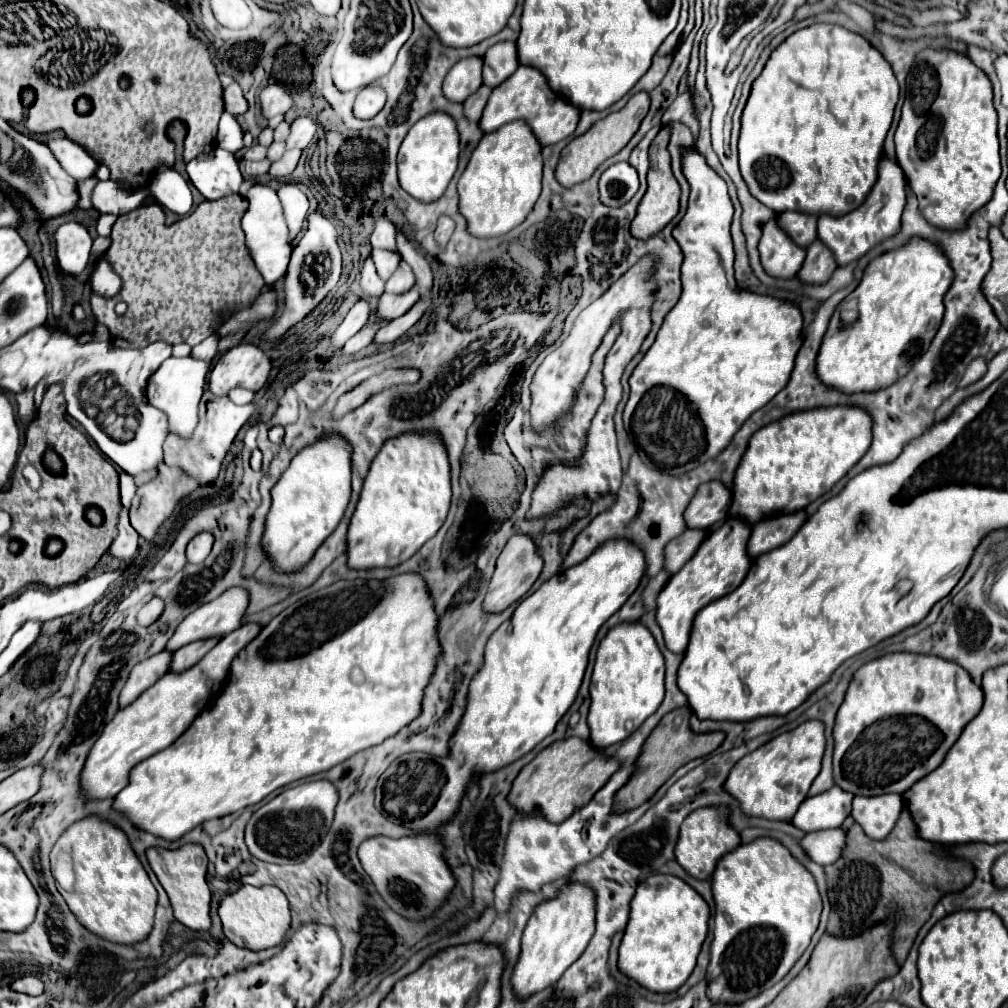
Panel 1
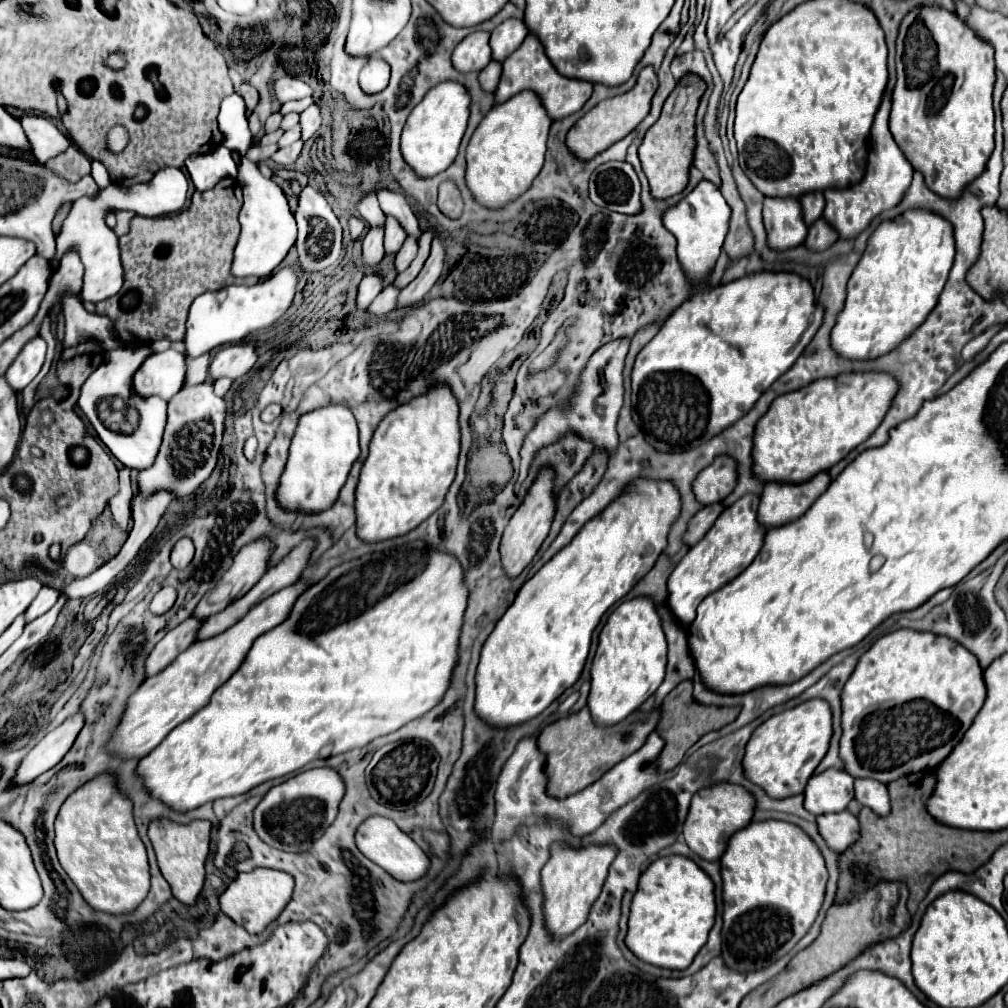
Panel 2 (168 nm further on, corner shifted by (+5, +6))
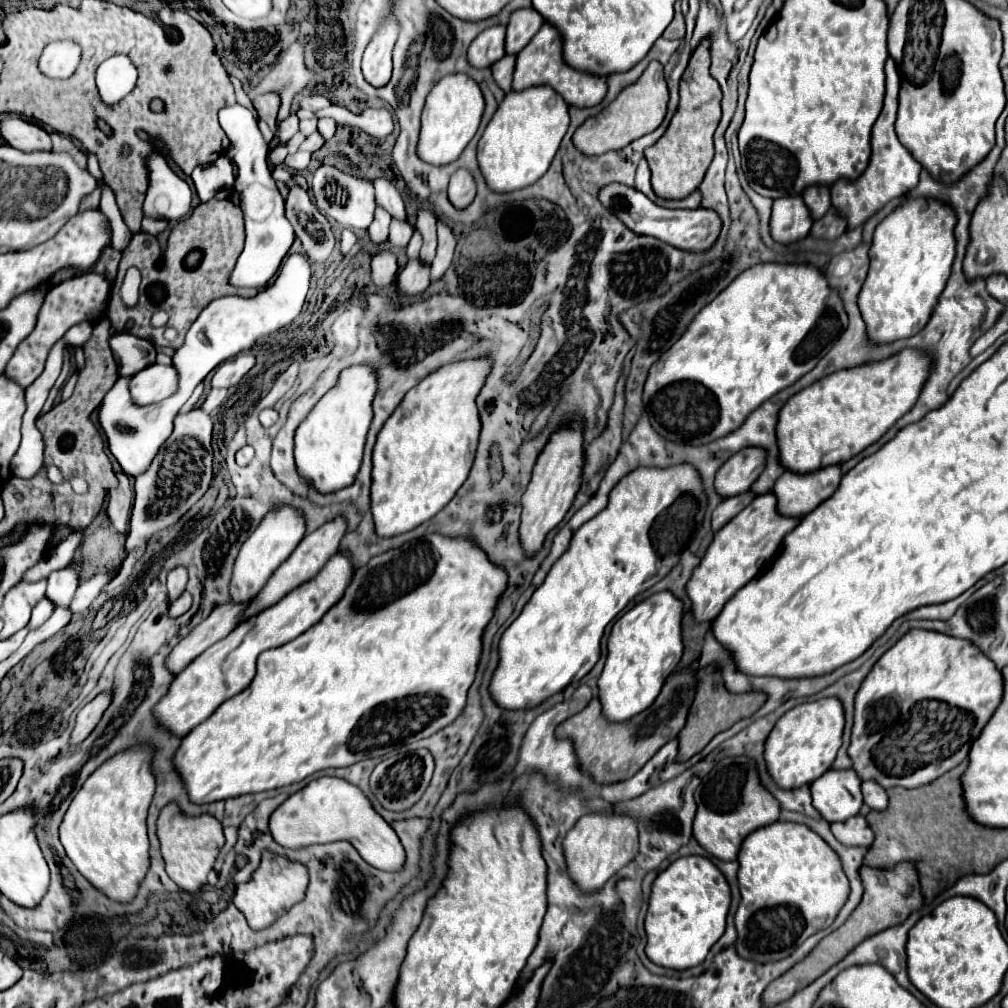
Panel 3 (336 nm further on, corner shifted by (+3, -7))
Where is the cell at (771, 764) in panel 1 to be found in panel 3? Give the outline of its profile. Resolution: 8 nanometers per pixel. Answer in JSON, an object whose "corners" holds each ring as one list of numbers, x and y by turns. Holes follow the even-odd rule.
{"corners":[[831,696,797,704,779,718,777,726,771,730,765,742,765,760,769,774,781,788,787,790,817,780,833,766,837,750,843,744,841,740,843,728,845,728,845,710,839,698]]}

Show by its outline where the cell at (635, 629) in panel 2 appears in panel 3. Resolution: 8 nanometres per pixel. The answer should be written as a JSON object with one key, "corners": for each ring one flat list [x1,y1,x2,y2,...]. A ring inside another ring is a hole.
{"corners":[[661,590,635,604,613,624,607,642,609,656,599,678,599,698,611,722,633,718,633,714,653,704,653,698,657,698,665,678,677,668,683,654,681,620,683,602,669,590]]}

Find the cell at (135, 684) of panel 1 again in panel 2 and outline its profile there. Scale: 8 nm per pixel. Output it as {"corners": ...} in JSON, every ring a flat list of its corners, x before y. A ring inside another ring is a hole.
{"corners":[[187,619,175,629,171,629,151,651,145,661,145,677,153,677,163,671,179,653,183,653,191,643,195,643,195,629,199,629,201,621]]}

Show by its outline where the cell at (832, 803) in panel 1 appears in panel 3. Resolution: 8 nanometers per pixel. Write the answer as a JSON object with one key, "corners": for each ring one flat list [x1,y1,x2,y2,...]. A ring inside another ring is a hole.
{"corners":[[853,768,827,770,811,784,813,806,829,822,841,822,855,814,863,804,861,778]]}

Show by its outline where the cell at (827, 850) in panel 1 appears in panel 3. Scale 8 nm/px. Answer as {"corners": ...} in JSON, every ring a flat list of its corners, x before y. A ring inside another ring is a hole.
{"corners":[[857,814,845,822,831,824,833,834,847,846,871,846,873,844,873,830,869,828,865,816]]}

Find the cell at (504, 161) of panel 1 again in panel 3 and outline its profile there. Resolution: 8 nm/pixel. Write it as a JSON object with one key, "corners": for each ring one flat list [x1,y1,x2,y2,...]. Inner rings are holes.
{"corners":[[531,86,521,92,509,90,477,146,477,160,487,186,495,192,513,192,537,182,547,172,567,128,569,104,551,86]]}

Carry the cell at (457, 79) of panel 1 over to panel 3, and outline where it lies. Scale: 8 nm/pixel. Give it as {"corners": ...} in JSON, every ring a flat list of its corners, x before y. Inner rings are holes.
{"corners":[[505,26,483,30,469,46,469,62,473,66,491,66,505,54]]}

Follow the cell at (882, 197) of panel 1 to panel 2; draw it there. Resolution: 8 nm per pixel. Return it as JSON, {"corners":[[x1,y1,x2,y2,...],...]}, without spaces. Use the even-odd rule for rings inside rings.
{"corners":[[885,95,871,129,869,163,867,163,867,173,863,181,859,185,853,185,851,189,831,189,825,193,823,219,827,219,829,225,839,233,839,239,855,239,859,233,863,233,869,227,869,223,879,213,899,205,905,191,909,189,913,167,909,161,905,161,905,155,901,153,897,143,891,139,891,131,887,125,889,109,891,109,891,101,889,101,889,95]]}

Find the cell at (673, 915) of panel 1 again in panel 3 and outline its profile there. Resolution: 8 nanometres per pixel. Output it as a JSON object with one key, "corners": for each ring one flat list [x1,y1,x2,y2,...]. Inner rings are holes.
{"corners":[[685,856,671,862,651,888,645,918,647,956,665,968,685,970,703,964,711,946,725,932,725,918,731,906,731,888,723,872,705,856]]}

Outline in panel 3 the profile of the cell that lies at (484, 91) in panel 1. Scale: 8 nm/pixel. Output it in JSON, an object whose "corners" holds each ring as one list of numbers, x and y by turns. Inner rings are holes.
{"corners":[[505,54,501,60,497,60,497,62,493,64,493,78,495,78,495,82,497,82,505,92,511,90,513,70,515,70,515,56,511,56,511,54]]}

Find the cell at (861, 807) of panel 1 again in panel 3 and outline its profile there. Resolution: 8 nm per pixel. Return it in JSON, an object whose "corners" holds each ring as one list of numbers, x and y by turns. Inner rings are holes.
{"corners":[[873,780,863,782,863,798,865,798,865,804,869,808,873,808,873,810,885,810,885,806,887,806,887,792,885,792,885,788,879,786]]}

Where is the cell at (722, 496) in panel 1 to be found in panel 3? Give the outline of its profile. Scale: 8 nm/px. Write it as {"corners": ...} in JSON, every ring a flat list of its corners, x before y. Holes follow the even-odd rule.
{"corners":[[747,446,733,454,717,472,715,488,723,498,737,496,751,488,767,464,767,450,759,446]]}

